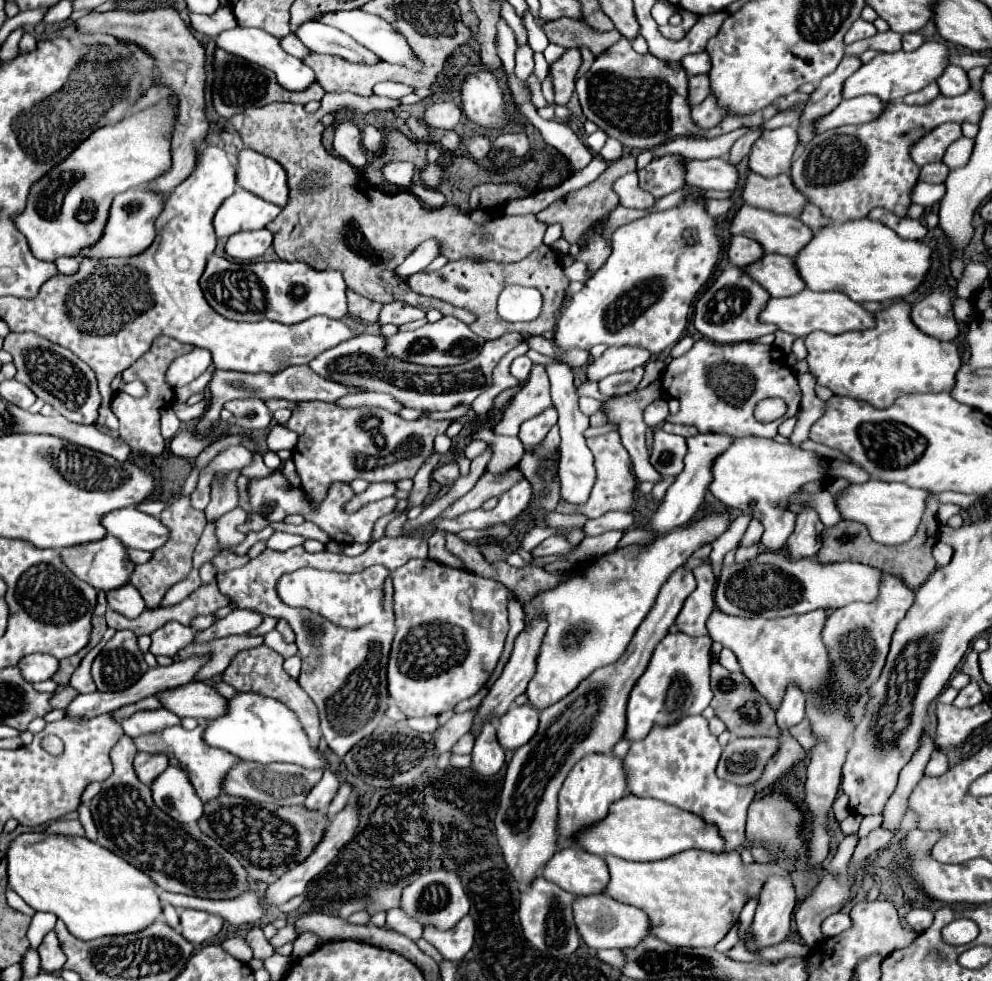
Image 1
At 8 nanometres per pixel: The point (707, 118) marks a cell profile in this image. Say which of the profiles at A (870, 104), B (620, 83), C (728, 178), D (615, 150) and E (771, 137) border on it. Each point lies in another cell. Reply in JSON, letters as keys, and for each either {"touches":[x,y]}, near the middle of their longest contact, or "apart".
{"A":"apart","B":{"touches":[698,126]},"C":"apart","D":"apart","E":"apart"}

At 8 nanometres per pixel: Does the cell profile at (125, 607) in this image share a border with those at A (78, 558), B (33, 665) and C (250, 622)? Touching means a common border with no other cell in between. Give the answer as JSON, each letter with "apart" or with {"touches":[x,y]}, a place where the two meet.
{"A":{"touches":[117,587]},"B":"apart","C":"apart"}

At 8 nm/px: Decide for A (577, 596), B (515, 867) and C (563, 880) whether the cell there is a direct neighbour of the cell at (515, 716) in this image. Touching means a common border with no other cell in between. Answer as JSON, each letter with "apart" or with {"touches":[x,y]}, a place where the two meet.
{"A":{"touches":[533,707]},"B":{"touches":[533,735]},"C":"apart"}

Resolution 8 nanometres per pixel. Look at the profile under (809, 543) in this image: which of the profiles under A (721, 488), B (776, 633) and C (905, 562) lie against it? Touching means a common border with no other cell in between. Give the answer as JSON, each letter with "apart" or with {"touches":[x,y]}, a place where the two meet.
{"A":{"touches":[791,533]},"B":"apart","C":{"touches":[820,541]}}

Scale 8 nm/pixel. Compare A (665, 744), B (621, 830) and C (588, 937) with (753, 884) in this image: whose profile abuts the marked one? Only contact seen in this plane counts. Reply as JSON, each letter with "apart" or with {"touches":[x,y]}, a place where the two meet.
{"A":{"touches":[731,851]},"B":{"touches":[665,857]},"C":{"touches":[631,905]}}

